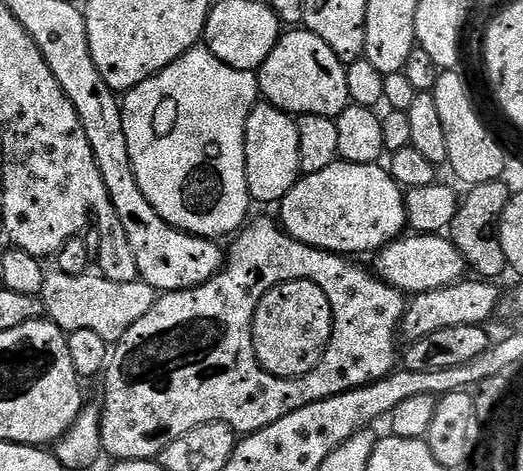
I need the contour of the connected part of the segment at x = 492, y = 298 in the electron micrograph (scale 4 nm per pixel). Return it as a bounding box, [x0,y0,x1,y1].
[400,277,501,344]

